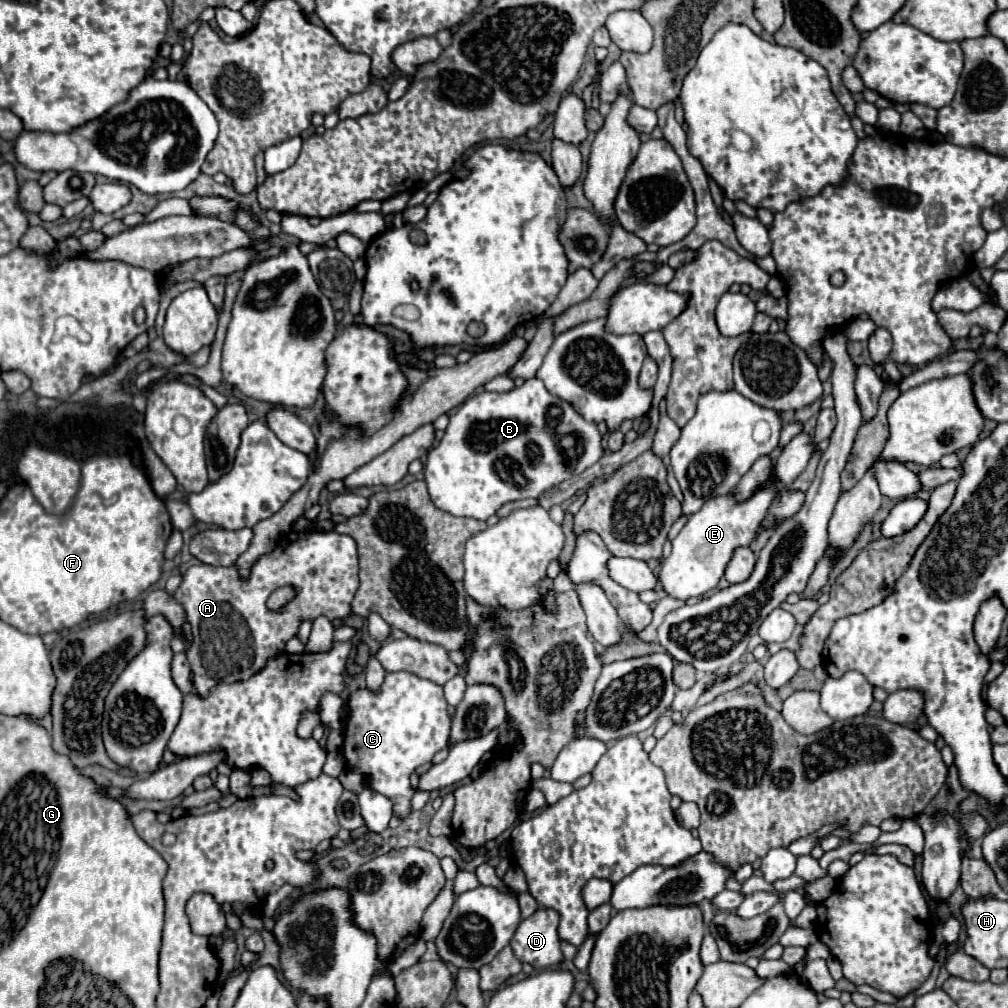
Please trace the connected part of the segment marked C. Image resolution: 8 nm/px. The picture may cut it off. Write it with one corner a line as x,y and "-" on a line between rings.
398,671
386,675
378,693
362,689
350,695
348,705
350,723
342,747
346,765
368,775
370,789
394,801
394,815
408,815
414,795
410,773
414,773
418,765
430,763
432,757
448,745
450,715
442,687
412,673

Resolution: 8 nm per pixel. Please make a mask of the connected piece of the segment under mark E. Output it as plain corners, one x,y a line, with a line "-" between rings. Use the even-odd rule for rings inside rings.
768,479
768,483
764,483
752,499
744,499
744,503
736,503
736,499
732,499
732,491
728,495
708,499
698,513
690,515
678,537
672,541
670,557
662,561
658,579
664,591
674,599
686,601
716,589
718,581
724,577
726,565
732,559
732,551
736,551
736,547
750,547
768,517
772,501
778,499
782,491
784,485
778,479

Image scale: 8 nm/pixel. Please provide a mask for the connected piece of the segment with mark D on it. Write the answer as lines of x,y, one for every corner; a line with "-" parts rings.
542,909
524,919
510,945
514,955
534,969
546,969
564,961
558,937
558,913
552,909

